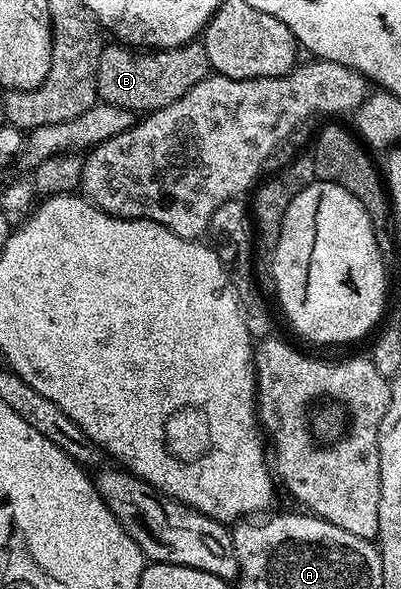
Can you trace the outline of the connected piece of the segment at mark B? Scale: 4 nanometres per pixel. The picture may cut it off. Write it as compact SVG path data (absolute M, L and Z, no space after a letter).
M199 40L168 50L107 44L104 45L97 64L95 92L98 101L108 102L117 108L132 112L150 112L173 104L173 100L181 100L181 96L185 96L189 88L201 84L201 80L205 80L211 73L209 52L205 52L203 43Z

